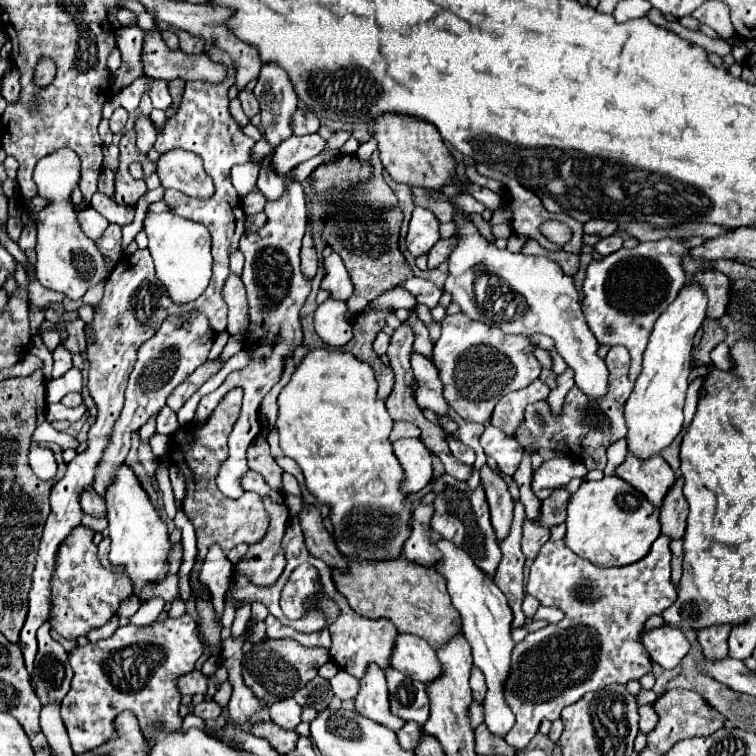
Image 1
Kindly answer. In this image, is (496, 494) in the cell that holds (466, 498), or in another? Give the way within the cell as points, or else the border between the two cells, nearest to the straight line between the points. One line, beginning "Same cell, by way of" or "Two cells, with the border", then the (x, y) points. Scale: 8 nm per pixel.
Two cells, with the border (480, 483), (482, 483), (482, 485), (484, 486), (484, 491), (490, 508), (491, 524), (495, 529), (498, 542)

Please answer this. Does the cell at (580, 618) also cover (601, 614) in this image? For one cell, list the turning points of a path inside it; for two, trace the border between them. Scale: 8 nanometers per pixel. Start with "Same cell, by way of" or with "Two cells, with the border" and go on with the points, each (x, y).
Same cell, by way of (591, 619)

